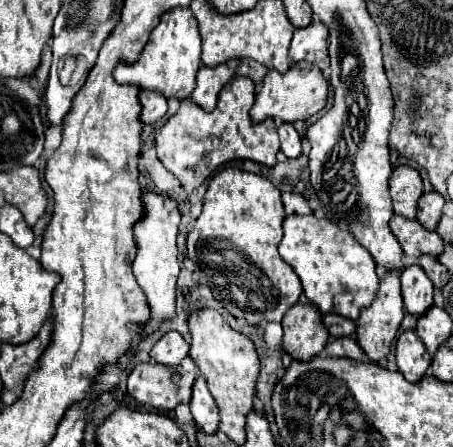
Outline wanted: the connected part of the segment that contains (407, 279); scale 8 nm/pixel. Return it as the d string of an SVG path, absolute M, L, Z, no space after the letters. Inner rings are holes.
M418 264L406 266L400 274L404 308L412 316L422 316L434 304L434 288L430 278Z

